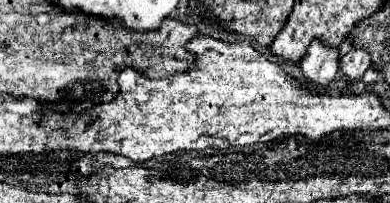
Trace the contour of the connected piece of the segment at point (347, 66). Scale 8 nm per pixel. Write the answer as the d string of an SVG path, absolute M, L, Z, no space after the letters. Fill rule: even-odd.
M362 49L348 51L344 57L340 57L340 73L348 79L348 83L360 81L368 67L370 67L370 55Z

